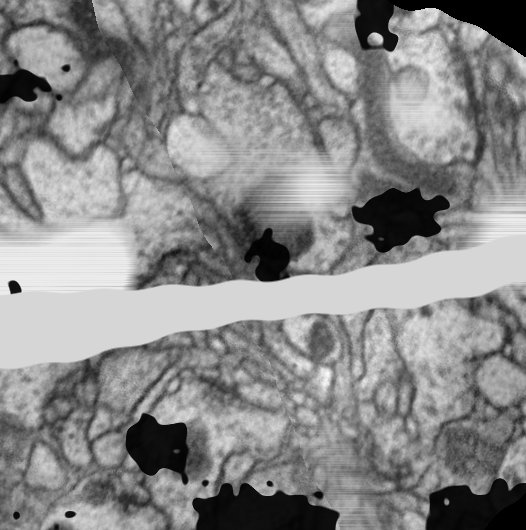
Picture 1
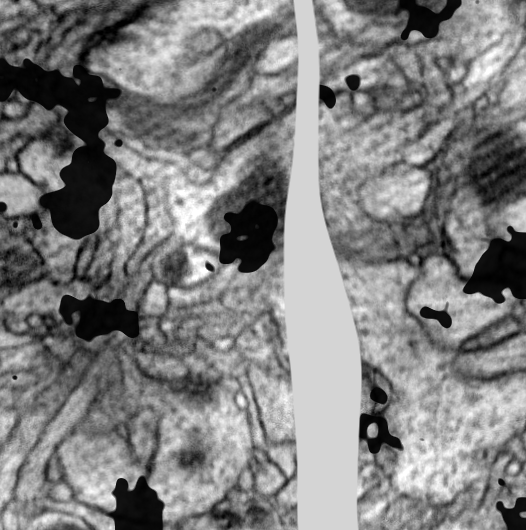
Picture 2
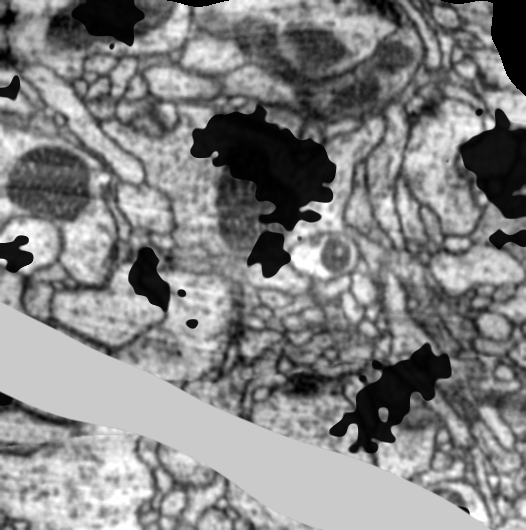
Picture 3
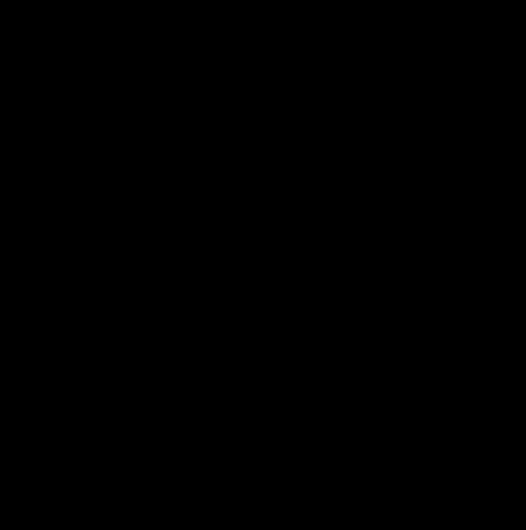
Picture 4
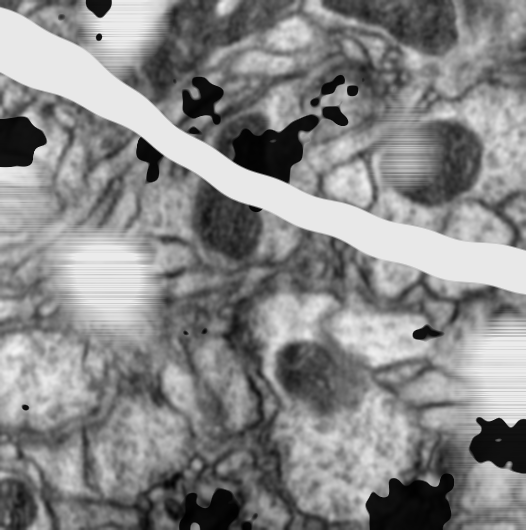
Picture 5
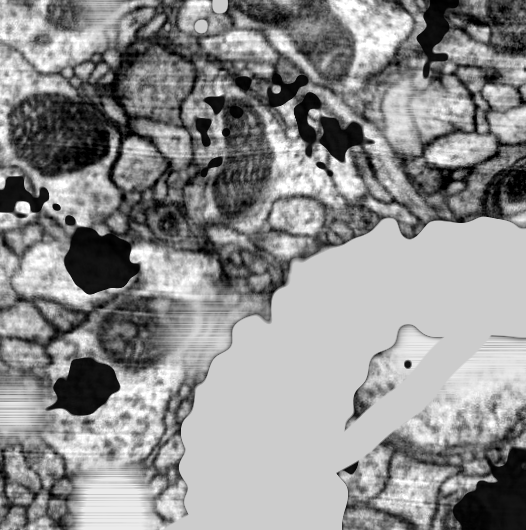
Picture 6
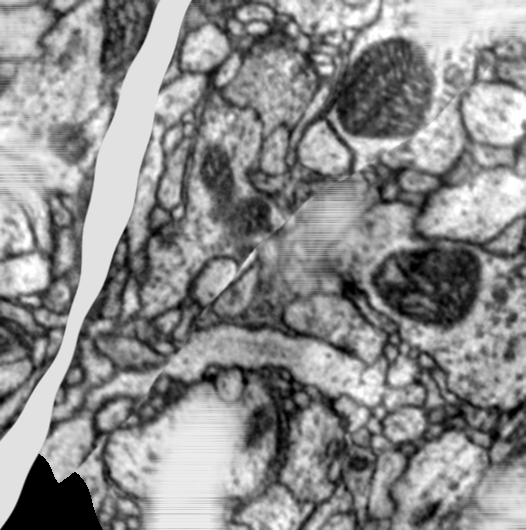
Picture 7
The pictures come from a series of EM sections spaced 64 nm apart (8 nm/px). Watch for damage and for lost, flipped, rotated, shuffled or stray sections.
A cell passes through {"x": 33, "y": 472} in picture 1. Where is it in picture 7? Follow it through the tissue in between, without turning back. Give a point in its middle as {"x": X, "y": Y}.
{"x": 490, "y": 330}

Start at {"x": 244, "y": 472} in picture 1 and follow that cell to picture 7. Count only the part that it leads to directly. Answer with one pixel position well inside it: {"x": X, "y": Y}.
{"x": 230, "y": 384}

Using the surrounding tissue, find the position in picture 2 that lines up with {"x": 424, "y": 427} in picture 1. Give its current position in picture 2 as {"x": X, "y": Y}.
{"x": 55, "y": 273}

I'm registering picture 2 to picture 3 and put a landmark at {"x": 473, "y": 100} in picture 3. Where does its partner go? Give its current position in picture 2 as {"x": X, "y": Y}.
{"x": 20, "y": 140}

